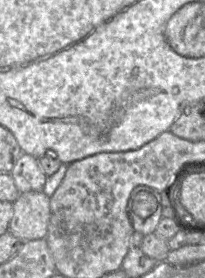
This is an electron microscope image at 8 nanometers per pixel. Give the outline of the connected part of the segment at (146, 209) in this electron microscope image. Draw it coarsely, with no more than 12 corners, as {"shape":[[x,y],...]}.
{"shape":[[135,187],[128,200],[134,231],[154,233],[162,218],[161,193]]}

